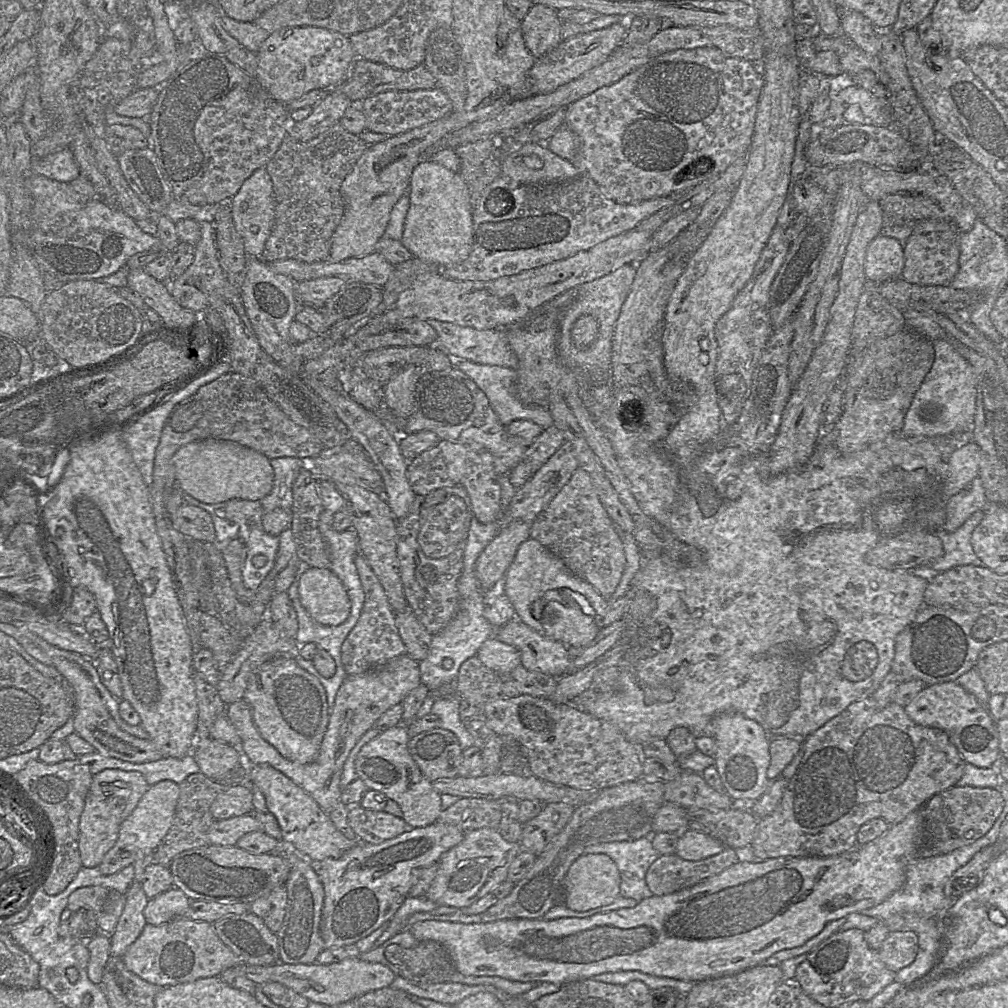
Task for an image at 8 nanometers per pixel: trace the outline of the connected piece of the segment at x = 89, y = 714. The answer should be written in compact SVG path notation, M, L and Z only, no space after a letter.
M55 659L54 668L63 676L74 694L74 732L93 746L96 752L131 763L144 763L164 758L163 753L150 739L135 737L118 727L90 677L76 662Z

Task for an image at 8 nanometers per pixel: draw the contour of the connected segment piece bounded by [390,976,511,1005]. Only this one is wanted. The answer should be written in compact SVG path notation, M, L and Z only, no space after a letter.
M395 976L390 988L401 989L408 993L410 997L431 999L446 1005L454 1005L478 992L490 992L502 1003L511 998L508 993L490 984L467 985L448 981L447 983L420 987L400 976Z

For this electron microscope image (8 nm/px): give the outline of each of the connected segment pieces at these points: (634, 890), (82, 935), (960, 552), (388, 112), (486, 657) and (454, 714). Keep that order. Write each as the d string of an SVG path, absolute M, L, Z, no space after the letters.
M651 837L592 845L585 848L584 854L605 854L616 863L621 878L620 896L638 903L653 896L646 884L646 873L661 854L654 849Z
M65 908L60 916L59 936L87 941L98 933L97 914L87 909L71 912Z
M983 511L975 512L952 533L945 530L933 530L942 542L944 553L941 558L929 563L927 567L936 572L944 572L962 565L985 567L971 544L972 533L983 517Z
M438 86L413 91L385 91L364 99L358 105L365 115L367 130L388 136L424 126L452 111L451 100Z
M496 638L484 641L476 655L486 667L504 678L508 678L510 673L521 664L518 650Z
M454 696L434 699L430 713L439 717L438 728L451 731L458 739L461 749L473 746L473 738L459 716L459 699Z

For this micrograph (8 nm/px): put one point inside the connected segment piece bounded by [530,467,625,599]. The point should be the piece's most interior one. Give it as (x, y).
(575, 527)

